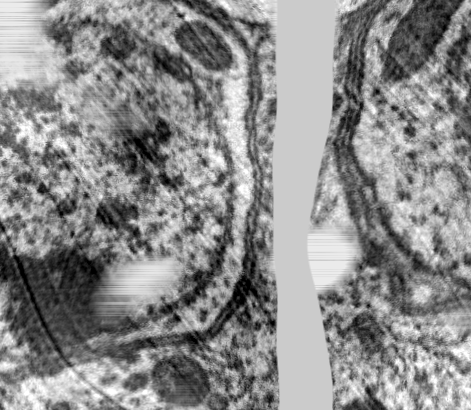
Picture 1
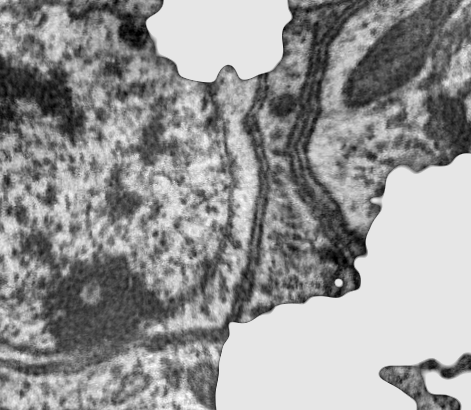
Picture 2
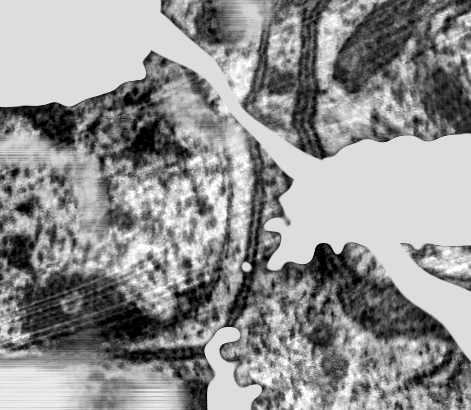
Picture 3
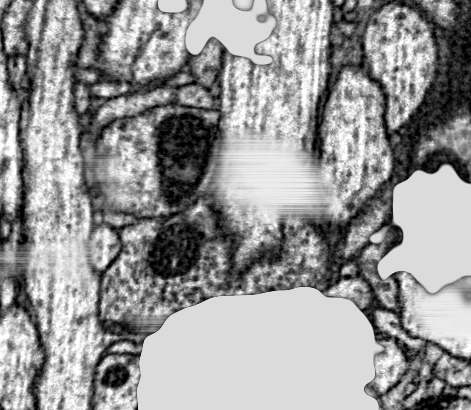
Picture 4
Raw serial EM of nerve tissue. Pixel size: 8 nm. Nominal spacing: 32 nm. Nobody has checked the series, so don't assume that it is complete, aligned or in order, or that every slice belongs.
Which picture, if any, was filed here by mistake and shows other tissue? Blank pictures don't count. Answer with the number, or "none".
4

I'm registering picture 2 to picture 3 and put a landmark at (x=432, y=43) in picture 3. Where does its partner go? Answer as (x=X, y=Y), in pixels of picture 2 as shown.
(x=442, y=69)

